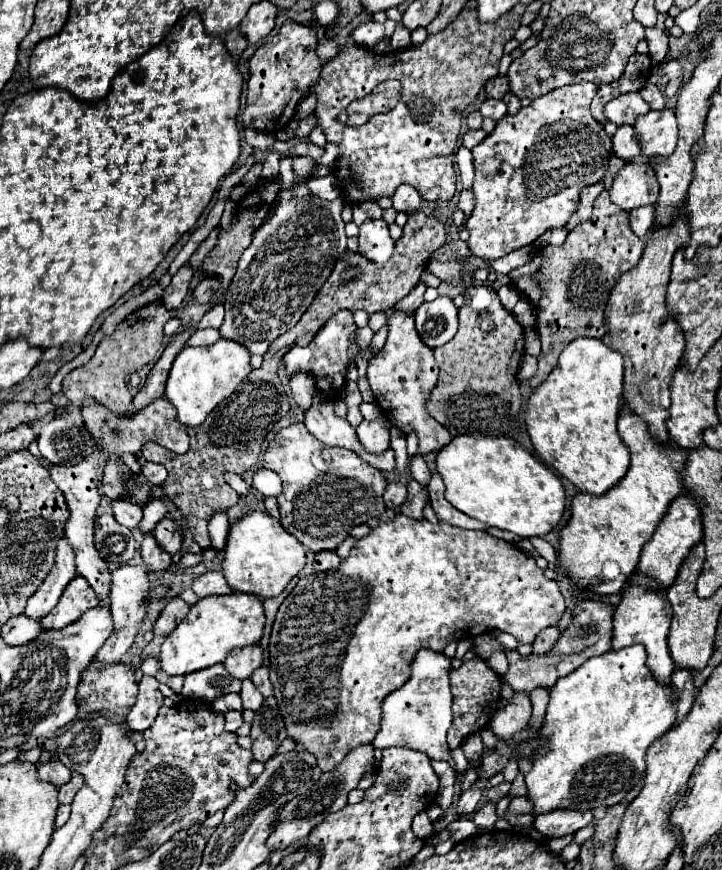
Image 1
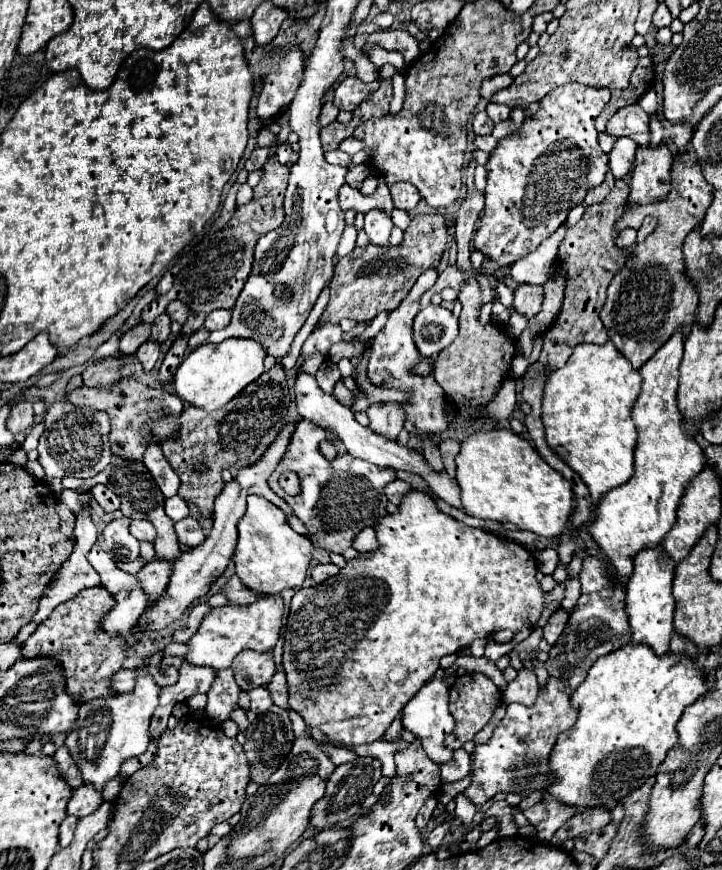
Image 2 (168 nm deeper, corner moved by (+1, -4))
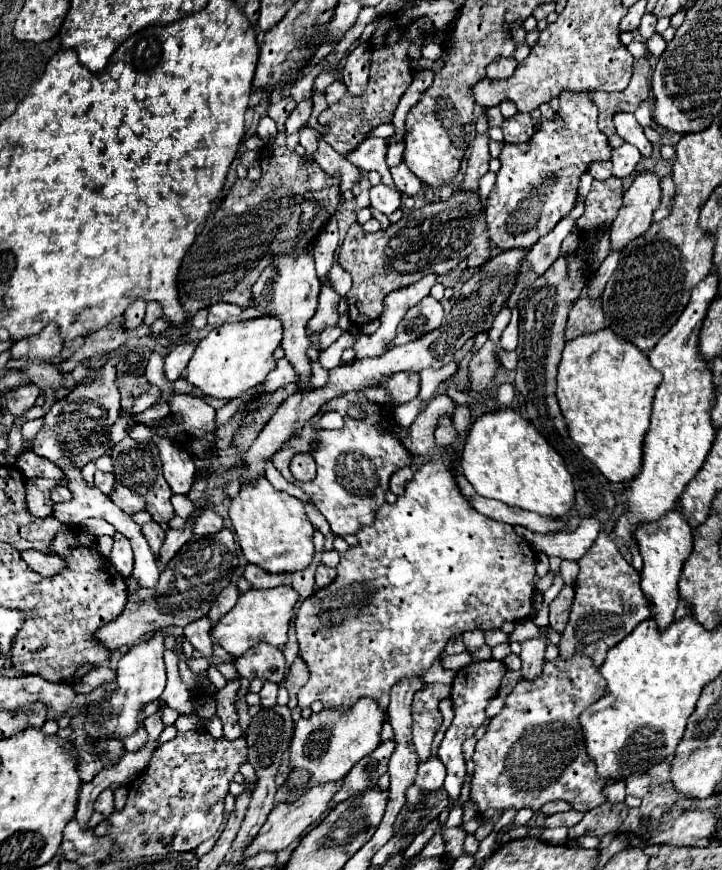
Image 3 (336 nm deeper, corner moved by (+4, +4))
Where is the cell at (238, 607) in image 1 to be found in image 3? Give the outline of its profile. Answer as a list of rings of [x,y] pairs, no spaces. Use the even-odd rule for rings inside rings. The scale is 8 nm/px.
[[[288,584],[270,588],[270,590],[250,590],[240,596],[238,604],[228,614],[224,614],[220,622],[214,624],[210,634],[218,640],[218,644],[224,650],[228,650],[228,654],[236,658],[260,642],[266,642],[272,646],[284,646],[288,642],[288,628],[290,628],[298,598],[300,598],[298,592]]]

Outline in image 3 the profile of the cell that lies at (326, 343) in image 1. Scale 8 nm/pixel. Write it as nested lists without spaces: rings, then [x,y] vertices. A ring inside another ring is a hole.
[[[326,282],[320,290],[320,298],[318,298],[318,308],[316,314],[310,318],[308,328],[310,332],[318,334],[322,332],[326,326],[336,326],[338,324],[338,302],[340,296],[336,294],[336,290],[332,288],[330,282]]]

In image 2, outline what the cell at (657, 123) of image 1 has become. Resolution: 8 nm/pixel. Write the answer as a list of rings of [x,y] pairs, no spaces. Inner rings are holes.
[[[667,144],[639,146],[635,154],[635,168],[631,178],[629,202],[649,204],[665,198],[671,182],[673,154]]]

